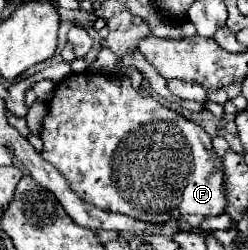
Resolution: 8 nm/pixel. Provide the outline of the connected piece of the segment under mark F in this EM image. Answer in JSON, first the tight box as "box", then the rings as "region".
{"box":[41,73,225,223],"region":[[[75,73],[67,79],[63,79],[53,93],[53,99],[49,101],[49,113],[45,117],[43,123],[43,131],[41,131],[41,139],[43,139],[43,159],[49,161],[57,171],[61,171],[61,175],[65,175],[65,179],[69,181],[71,189],[87,203],[105,209],[105,211],[117,211],[123,215],[129,215],[133,219],[139,221],[149,221],[149,223],[167,223],[171,219],[179,219],[183,215],[221,215],[223,207],[225,207],[225,197],[223,197],[223,177],[221,177],[221,159],[213,153],[211,147],[211,137],[193,121],[187,121],[183,115],[177,115],[173,109],[167,109],[165,105],[161,105],[157,99],[153,99],[143,87],[141,89],[133,89],[129,77],[121,77],[119,81],[115,81],[113,77],[107,75],[93,75],[93,73]]]}

